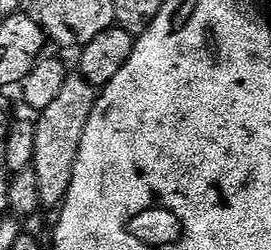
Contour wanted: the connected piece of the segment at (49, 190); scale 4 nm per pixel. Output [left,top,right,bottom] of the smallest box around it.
[30,73,97,208]

